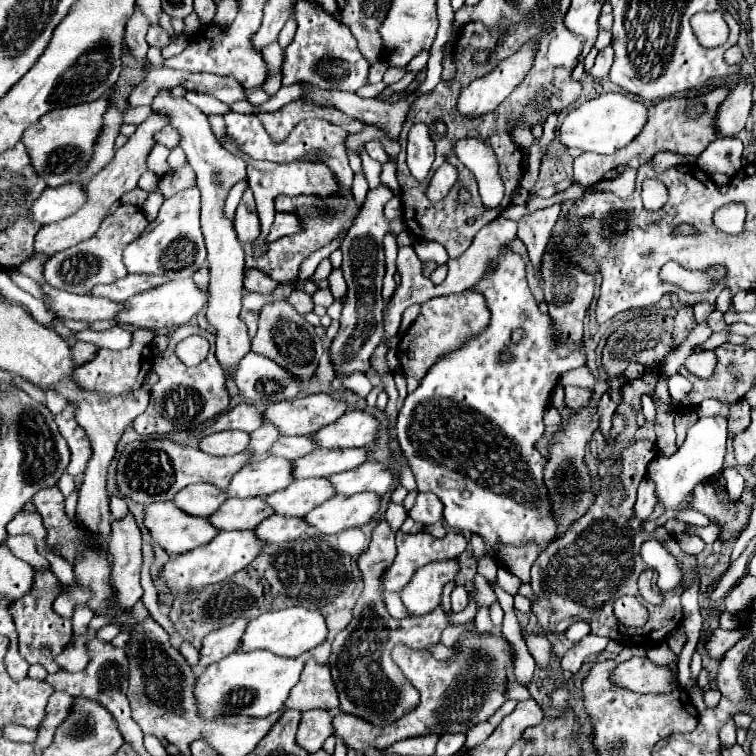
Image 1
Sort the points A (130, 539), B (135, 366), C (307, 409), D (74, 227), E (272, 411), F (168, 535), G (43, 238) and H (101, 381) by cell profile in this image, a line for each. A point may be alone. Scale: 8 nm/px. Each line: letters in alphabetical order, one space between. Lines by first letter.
A
B H
C E
D G
F

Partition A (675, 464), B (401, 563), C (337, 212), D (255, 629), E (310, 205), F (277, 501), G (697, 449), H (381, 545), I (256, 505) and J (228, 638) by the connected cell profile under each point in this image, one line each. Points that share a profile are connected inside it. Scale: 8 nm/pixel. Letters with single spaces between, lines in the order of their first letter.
A G
B
C E
D
F
H
I
J

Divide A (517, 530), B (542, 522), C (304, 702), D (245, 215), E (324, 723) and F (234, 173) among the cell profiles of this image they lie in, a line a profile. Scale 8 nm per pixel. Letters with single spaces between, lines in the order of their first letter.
A B
C
D
E
F

